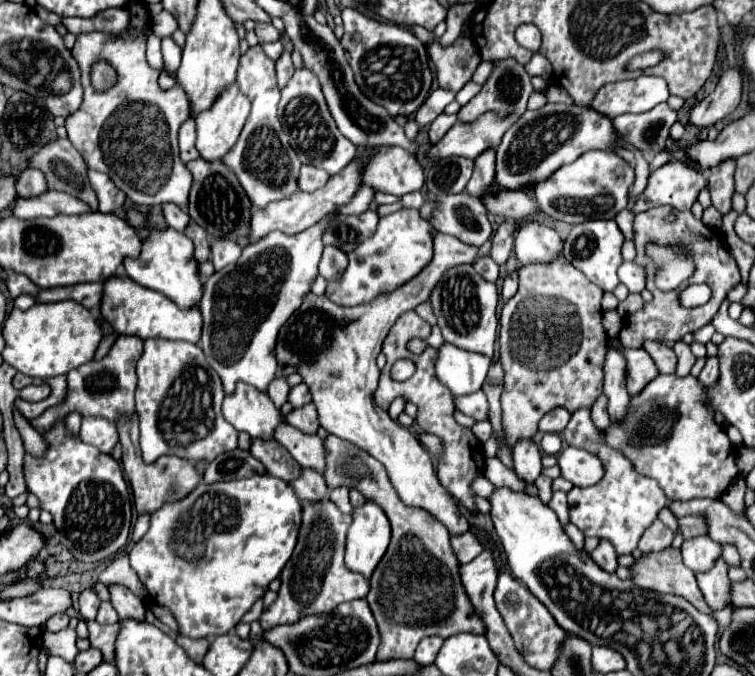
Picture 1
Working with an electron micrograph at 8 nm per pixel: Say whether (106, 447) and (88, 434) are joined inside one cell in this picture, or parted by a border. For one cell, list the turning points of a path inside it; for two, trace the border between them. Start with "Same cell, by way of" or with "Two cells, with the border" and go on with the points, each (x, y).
Same cell, by way of (109, 440)

